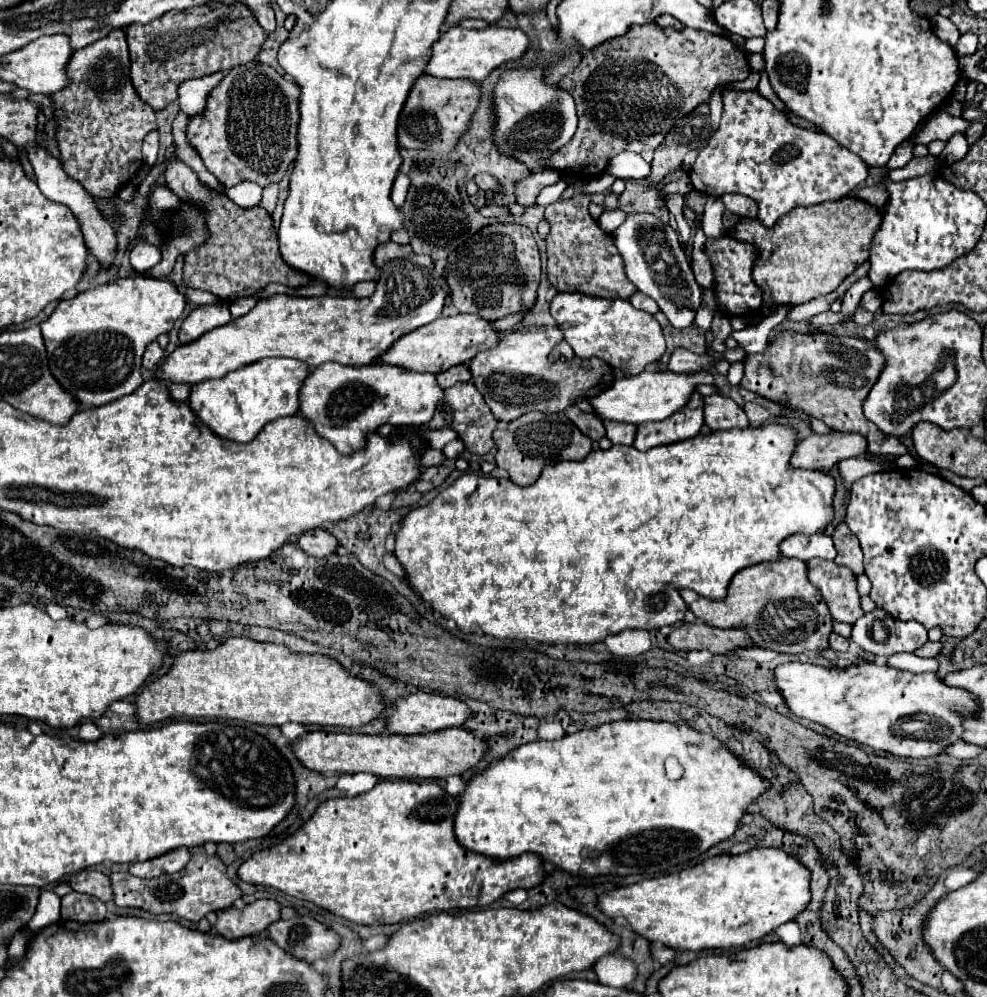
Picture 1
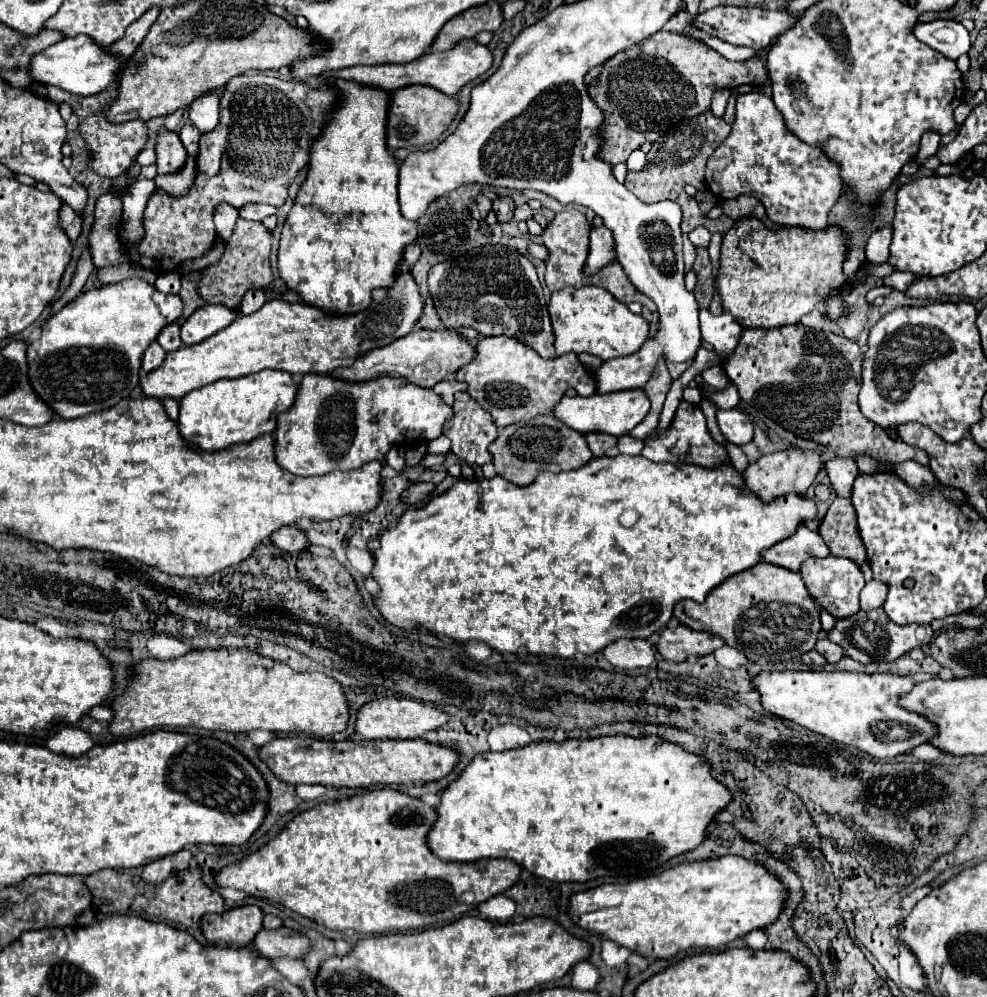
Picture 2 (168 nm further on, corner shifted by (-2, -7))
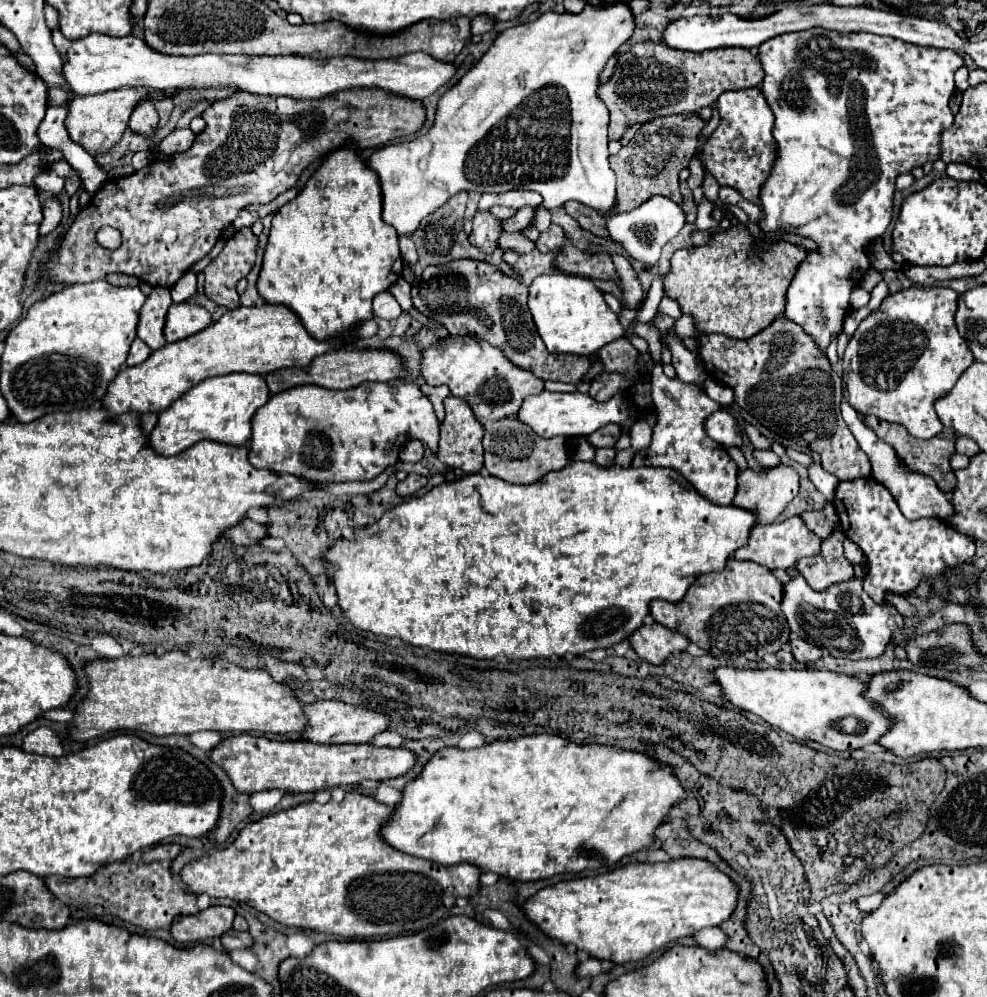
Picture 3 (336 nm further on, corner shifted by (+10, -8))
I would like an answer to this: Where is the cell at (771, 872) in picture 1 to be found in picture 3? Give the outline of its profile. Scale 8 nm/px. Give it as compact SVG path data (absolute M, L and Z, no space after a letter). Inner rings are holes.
M703 859L633 863L603 875L559 881L525 901L525 917L547 937L575 945L599 961L641 961L653 951L729 919L737 903L735 883Z

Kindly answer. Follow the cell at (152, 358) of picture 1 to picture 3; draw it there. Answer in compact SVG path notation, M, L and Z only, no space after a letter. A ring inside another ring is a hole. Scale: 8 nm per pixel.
M137 337L137 339L131 343L131 349L129 349L129 355L127 355L125 365L129 365L129 367L139 365L139 363L143 363L143 361L149 357L149 353L151 353L151 349L147 347L147 343Z

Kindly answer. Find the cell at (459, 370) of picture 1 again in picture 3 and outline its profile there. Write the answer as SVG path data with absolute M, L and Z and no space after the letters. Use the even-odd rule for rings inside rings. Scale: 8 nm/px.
M421 385L421 391L423 395L433 403L433 409L435 409L435 415L439 421L443 421L443 399L449 395L449 389L443 387L431 387L431 385Z

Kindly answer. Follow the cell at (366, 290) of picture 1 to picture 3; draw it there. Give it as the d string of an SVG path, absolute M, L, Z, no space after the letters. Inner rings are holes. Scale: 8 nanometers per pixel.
M381 291L381 293L375 295L373 311L375 311L375 317L381 317L381 319L387 319L387 321L397 319L403 313L397 299L389 291Z

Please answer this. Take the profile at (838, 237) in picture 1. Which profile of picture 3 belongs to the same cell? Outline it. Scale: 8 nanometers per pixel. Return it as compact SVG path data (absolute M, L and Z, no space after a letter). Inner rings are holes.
M729 225L719 229L709 243L673 253L663 291L679 303L683 315L693 317L699 333L723 333L731 339L749 339L783 313L785 289L793 279L797 261L805 257L805 249L781 241L765 253L753 253L749 241L753 237L745 225Z

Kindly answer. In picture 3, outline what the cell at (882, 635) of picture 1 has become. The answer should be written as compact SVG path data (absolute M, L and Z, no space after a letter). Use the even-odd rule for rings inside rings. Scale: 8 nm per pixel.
M789 569L789 583L783 585L781 611L787 617L791 635L817 645L819 649L827 649L833 657L847 659L867 659L879 657L891 637L903 629L903 617L891 603L875 603L861 585L859 577L851 577L847 581L835 583L825 591L815 591L805 581L805 577Z

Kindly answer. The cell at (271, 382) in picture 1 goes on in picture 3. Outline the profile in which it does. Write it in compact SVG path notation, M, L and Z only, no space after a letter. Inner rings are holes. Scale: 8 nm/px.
M233 373L205 379L159 415L155 429L149 433L149 445L157 455L167 457L177 455L203 439L243 447L251 437L251 417L267 399L269 391L265 389L265 379L261 375Z

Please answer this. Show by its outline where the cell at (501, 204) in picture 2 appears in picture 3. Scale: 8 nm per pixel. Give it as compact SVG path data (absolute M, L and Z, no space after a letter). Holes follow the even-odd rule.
M489 211L477 213L473 219L473 231L469 241L479 247L483 253L493 253L497 249L497 241L501 237L501 223Z

